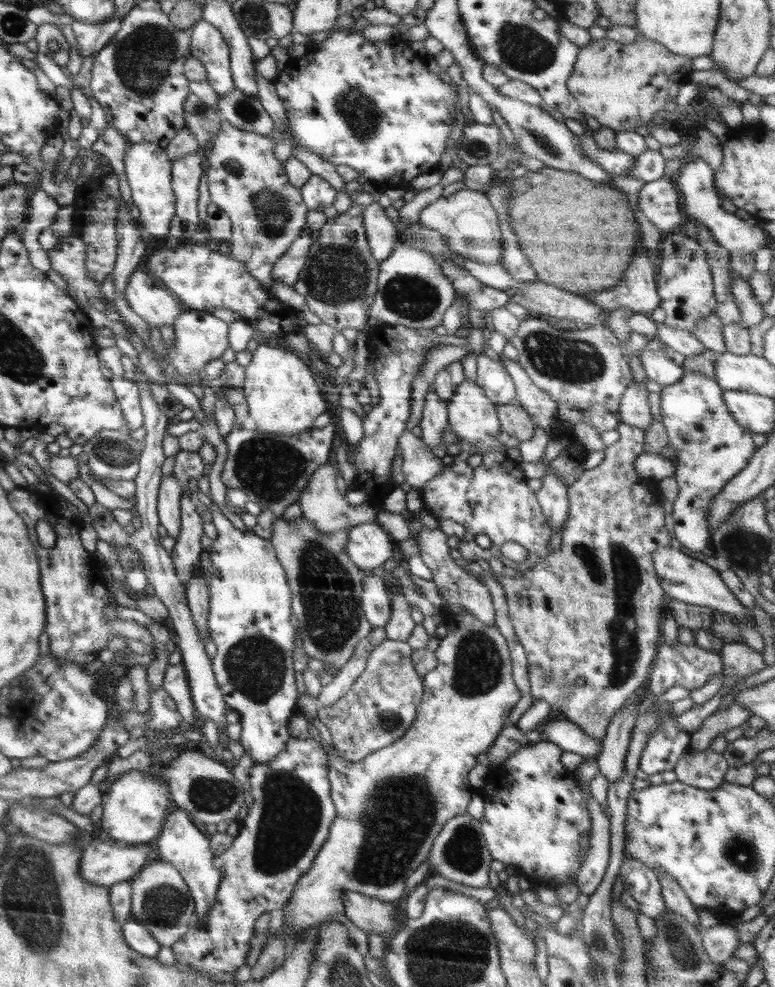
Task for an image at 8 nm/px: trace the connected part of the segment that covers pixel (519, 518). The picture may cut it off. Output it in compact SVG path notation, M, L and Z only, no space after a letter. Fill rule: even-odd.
M448 426L442 429L442 449L448 446L460 446L460 453L454 456L450 465L444 466L440 474L423 484L420 490L421 499L424 500L426 511L435 519L450 518L462 524L466 534L460 539L458 550L462 558L470 562L479 560L492 560L498 558L504 567L514 568L518 572L527 571L540 559L552 552L548 548L551 530L546 524L542 508L538 504L535 493L527 486L527 477L520 468L520 462L511 459L507 452L482 451L482 464L476 468L468 465L468 458L478 453L478 445L462 439L456 435L454 429ZM486 534L491 540L491 546L483 549L476 544L476 536ZM505 542L517 542L528 550L528 555L522 562L515 562L500 552Z

